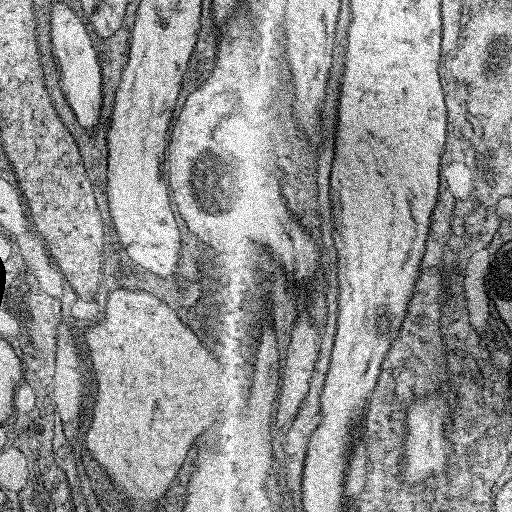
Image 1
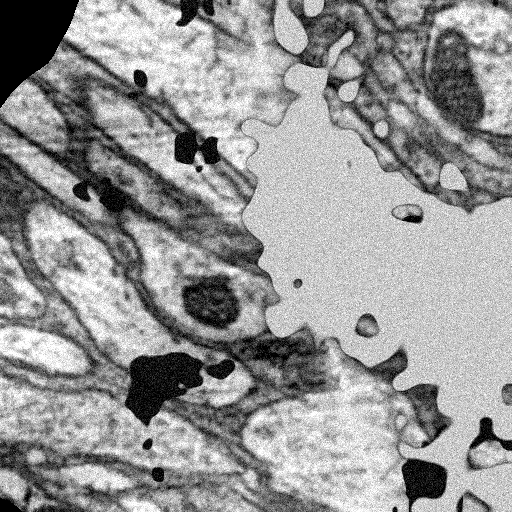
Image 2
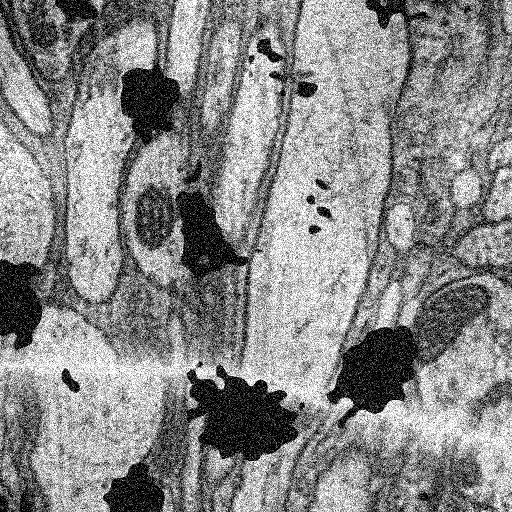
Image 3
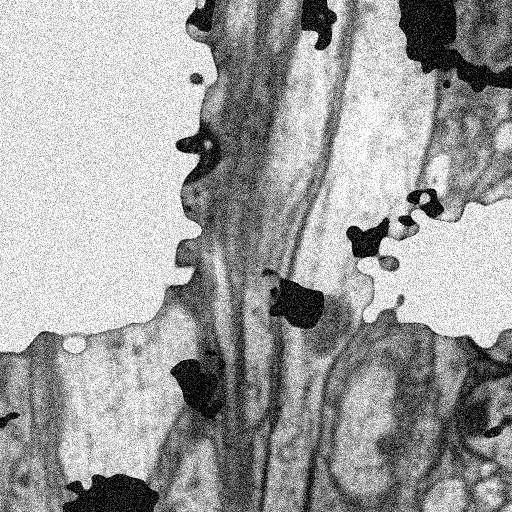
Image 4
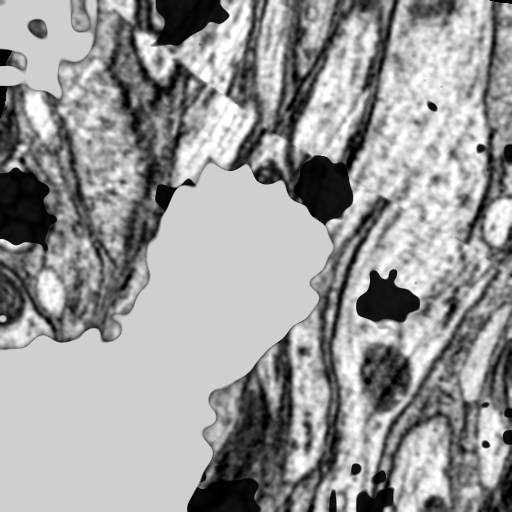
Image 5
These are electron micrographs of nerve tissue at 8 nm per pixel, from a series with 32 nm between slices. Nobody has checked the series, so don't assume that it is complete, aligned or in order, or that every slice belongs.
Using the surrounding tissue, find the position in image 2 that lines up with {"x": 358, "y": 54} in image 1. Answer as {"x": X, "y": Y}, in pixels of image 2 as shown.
{"x": 201, "y": 119}

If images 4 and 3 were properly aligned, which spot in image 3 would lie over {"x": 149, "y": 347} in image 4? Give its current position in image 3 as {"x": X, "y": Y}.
{"x": 119, "y": 408}

